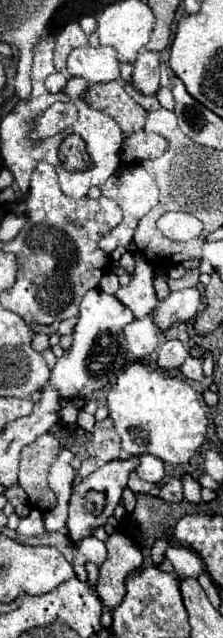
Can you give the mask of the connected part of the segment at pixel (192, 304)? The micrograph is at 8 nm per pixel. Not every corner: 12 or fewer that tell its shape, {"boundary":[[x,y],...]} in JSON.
{"boundary":[[196,286],[170,292],[154,314],[168,330],[196,316],[202,296]]}

